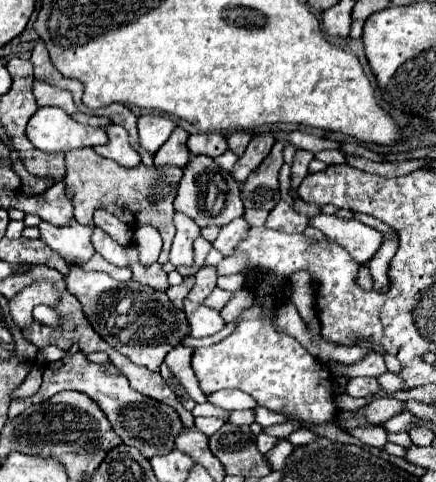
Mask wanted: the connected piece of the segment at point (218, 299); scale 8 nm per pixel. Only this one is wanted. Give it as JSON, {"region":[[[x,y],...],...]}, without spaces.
{"region":[[[213,289],[213,293],[203,301],[203,305],[219,311],[219,309],[223,309],[225,301],[229,301],[229,297],[231,297],[231,293],[225,293],[225,291],[221,291],[221,289]]]}

